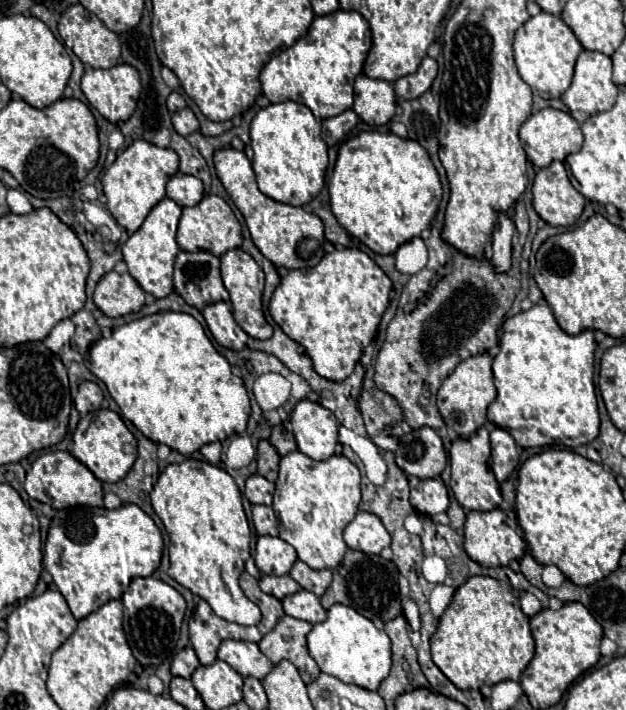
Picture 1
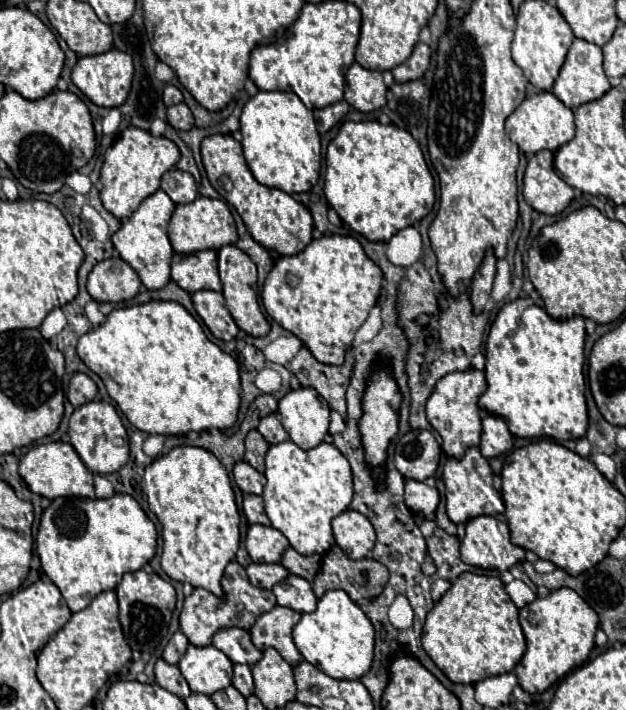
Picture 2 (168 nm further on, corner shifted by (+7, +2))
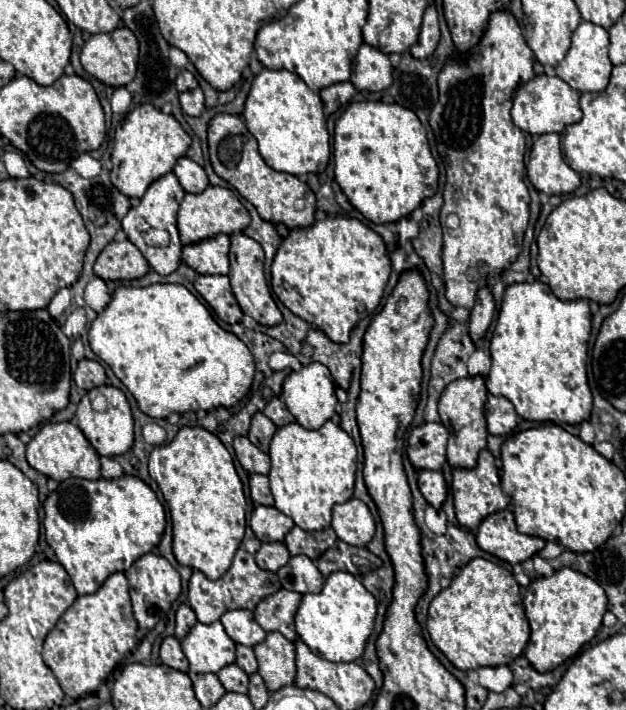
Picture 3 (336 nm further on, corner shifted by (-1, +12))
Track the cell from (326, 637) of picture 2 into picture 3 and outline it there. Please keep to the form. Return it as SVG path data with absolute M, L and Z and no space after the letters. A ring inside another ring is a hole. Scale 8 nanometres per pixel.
M332 572L318 594L304 594L296 612L298 638L330 662L354 662L362 656L376 618L376 600L350 572Z

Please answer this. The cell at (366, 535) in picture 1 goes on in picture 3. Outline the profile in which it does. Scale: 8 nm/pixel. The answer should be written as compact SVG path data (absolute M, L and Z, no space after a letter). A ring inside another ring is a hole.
M350 498L332 508L332 528L340 540L352 546L366 546L372 540L376 524L362 500Z

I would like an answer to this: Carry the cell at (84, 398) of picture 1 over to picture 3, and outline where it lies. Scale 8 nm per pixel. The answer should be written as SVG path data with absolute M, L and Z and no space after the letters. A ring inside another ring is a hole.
M80 360L78 362L78 368L74 372L74 382L78 388L84 388L84 390L92 390L96 386L102 386L106 382L106 374L104 374L104 368L100 362L96 360Z

